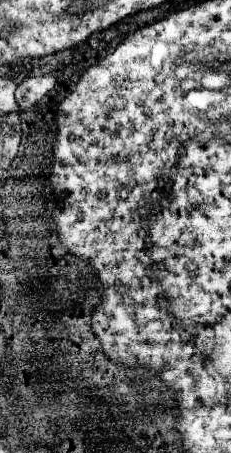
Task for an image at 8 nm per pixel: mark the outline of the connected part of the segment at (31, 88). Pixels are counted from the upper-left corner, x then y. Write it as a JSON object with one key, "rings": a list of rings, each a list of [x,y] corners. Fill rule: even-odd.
{"rings":[[[43,73],[43,75],[33,75],[29,79],[25,79],[23,83],[19,83],[17,87],[17,103],[21,109],[29,109],[33,107],[47,91],[51,91],[55,85],[55,77],[51,73]]]}

